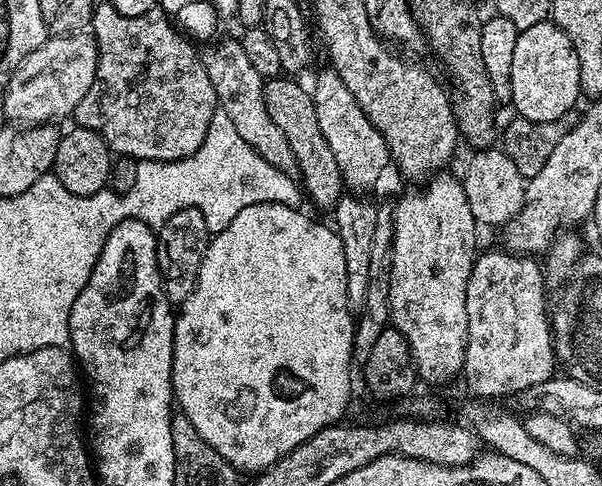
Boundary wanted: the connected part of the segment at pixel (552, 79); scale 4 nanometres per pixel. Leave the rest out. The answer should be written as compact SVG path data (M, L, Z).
M553 19L536 22L536 26L521 29L516 38L516 50L512 54L512 98L510 104L517 115L523 120L532 122L552 122L564 113L571 111L574 103L580 100L582 83L580 82L580 58L576 58L576 50L560 30L560 26Z

